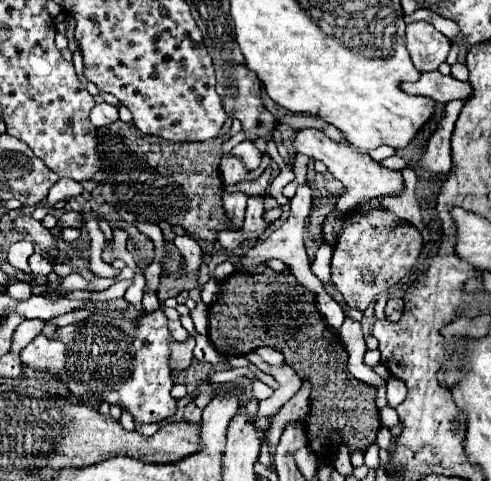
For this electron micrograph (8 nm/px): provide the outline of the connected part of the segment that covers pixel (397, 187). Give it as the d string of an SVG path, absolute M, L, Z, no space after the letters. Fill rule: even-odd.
M299 129L295 133L291 145L297 153L307 155L309 159L323 161L327 165L329 173L333 173L333 177L345 185L347 191L339 197L339 201L335 205L343 213L353 211L357 207L357 203L361 203L363 199L371 199L371 197L379 197L379 195L393 195L393 193L403 191L401 171L391 171L391 169L381 167L367 153L359 153L355 147L345 145L345 143L335 143L319 129Z

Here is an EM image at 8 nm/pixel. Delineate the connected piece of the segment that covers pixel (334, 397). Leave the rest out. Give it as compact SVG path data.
M265 269L263 273L235 271L223 281L217 313L223 315L223 323L209 325L209 337L213 333L221 335L221 341L213 341L217 353L235 357L247 355L259 345L269 345L285 355L285 363L293 367L303 381L311 383L311 405L303 425L307 431L307 447L317 459L331 463L341 445L347 445L351 455L355 451L367 451L367 447L375 443L381 427L375 387L349 373L347 351L339 335L325 325L315 295L307 291L289 269L281 273L273 269Z

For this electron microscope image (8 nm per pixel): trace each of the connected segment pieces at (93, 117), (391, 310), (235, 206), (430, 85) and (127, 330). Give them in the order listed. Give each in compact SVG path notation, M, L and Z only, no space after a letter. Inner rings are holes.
M99 103L91 109L89 113L89 121L97 127L105 127L105 125L111 125L113 121L119 119L119 113L117 113L117 107L109 105L109 103Z
M393 297L387 301L387 307L385 307L385 315L389 321L399 321L401 317L401 309L403 309L403 299L401 297Z
M241 191L223 193L223 207L227 209L227 215L233 221L233 227L241 227L243 225L243 217L245 217L245 207L247 207L247 195Z
M439 71L421 73L415 83L401 83L401 89L409 95L423 95L431 97L437 103L449 103L453 99L467 99L471 97L471 85L457 81L455 77L445 77Z
M161 309L145 313L141 317L127 319L123 313L115 311L109 321L77 321L73 325L61 327L55 331L53 337L37 335L27 347L21 349L19 357L21 363L33 371L49 373L51 377L59 379L73 399L77 403L83 403L91 409L99 409L101 403L119 405L123 411L131 413L135 423L159 423L171 415L175 415L175 399L171 397L171 367L169 367L169 355L171 355L171 331L167 327L169 319Z

